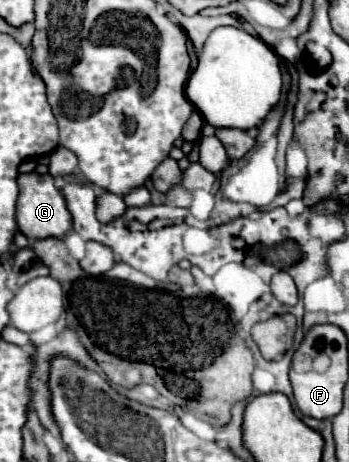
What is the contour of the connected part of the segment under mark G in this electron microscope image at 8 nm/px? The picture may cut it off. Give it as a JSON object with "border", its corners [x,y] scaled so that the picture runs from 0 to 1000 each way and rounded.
{"border":[[[57,377],[52,381],[52,433],[46,433],[46,489],[86,519],[120,519],[132,511],[155,511],[166,519],[189,515],[189,502],[206,498],[206,468],[189,450],[178,416],[155,403],[155,385],[143,377]]]}

